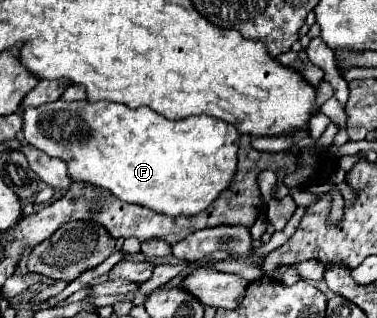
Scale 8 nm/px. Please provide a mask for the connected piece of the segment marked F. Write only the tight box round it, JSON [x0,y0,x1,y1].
[21,99,239,215]

